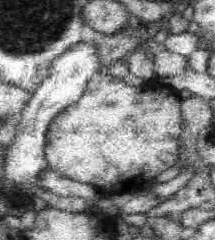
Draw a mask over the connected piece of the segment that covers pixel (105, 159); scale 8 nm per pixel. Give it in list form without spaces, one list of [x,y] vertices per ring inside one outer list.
[[[105,72],[95,74],[89,79],[89,83],[85,85],[85,91],[81,94],[81,99],[59,112],[55,119],[51,121],[51,125],[49,125],[44,150],[49,169],[55,171],[55,173],[59,173],[59,175],[63,175],[63,177],[69,177],[69,179],[73,179],[73,181],[81,181],[81,183],[94,185],[103,197],[110,197],[113,194],[131,193],[137,187],[151,183],[153,178],[157,177],[159,173],[168,170],[179,158],[180,135],[181,131],[183,131],[180,101],[179,92],[168,85],[163,85],[163,89],[161,89],[159,85],[131,87],[131,85],[126,85],[123,80],[112,77]]]

